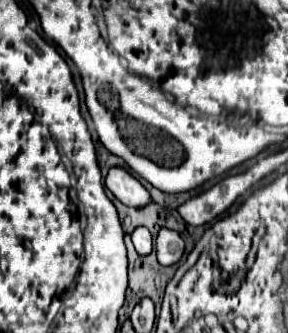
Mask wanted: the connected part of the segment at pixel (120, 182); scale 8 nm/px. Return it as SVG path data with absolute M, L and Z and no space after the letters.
M121 166L109 168L105 184L115 194L115 198L121 200L127 206L141 208L141 206L145 206L145 204L151 202L151 196L145 190L145 186L129 170L125 170Z

